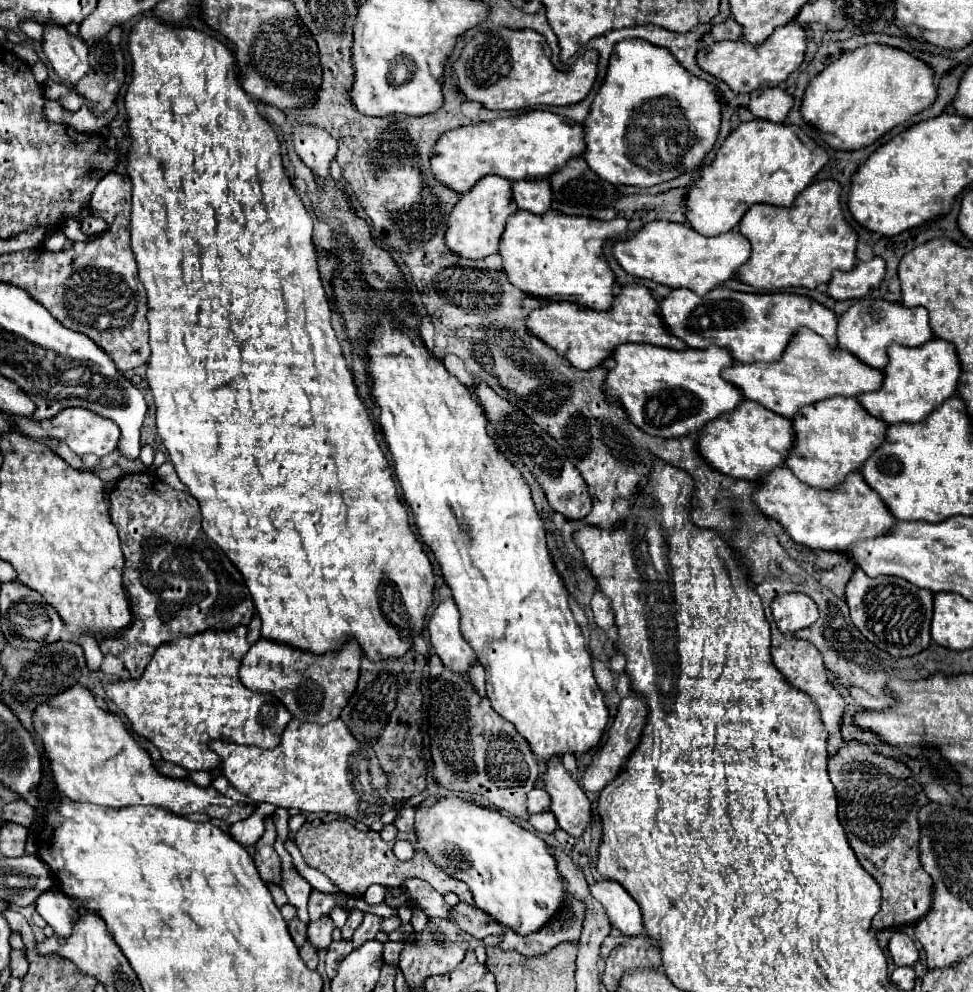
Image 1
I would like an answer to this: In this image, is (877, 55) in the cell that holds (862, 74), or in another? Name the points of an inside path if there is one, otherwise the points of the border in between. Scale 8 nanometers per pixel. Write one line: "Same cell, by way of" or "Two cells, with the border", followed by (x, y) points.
Same cell, by way of (871, 66)

